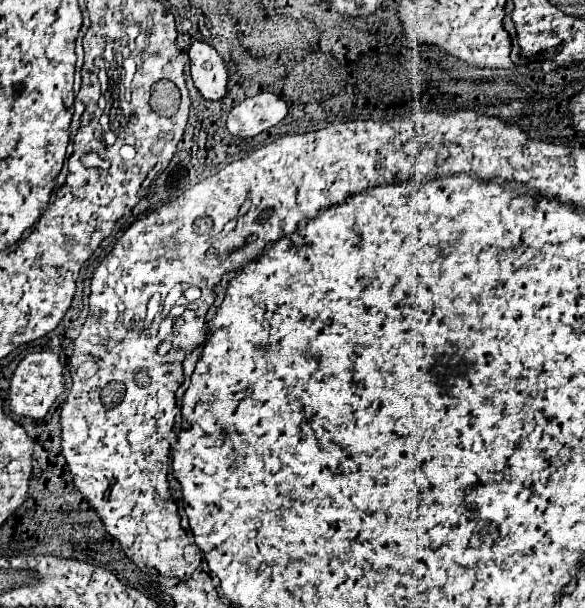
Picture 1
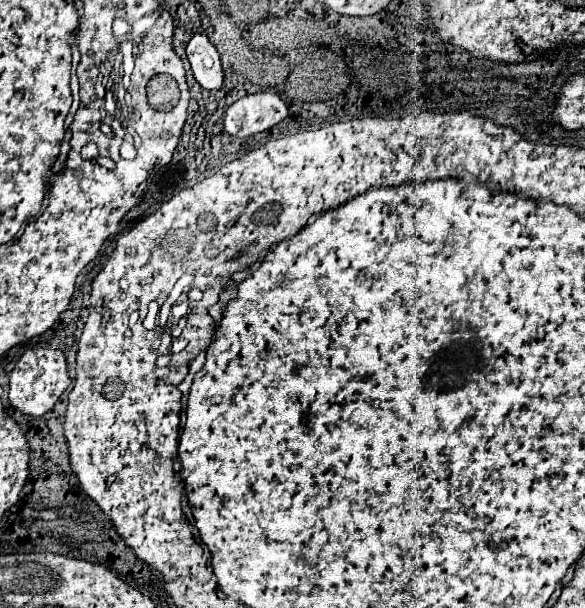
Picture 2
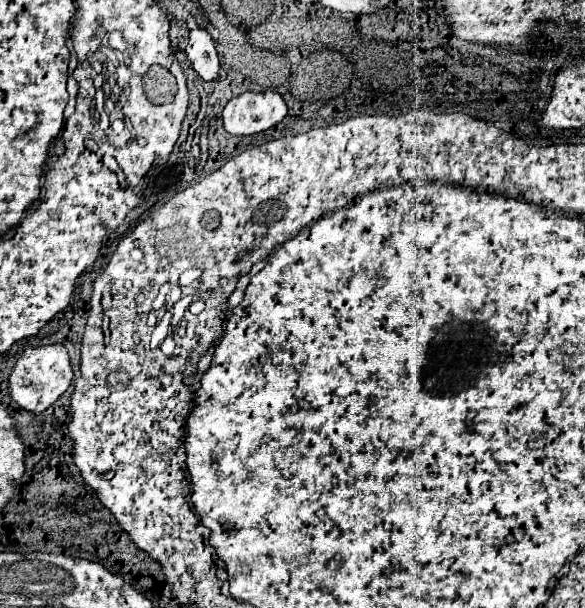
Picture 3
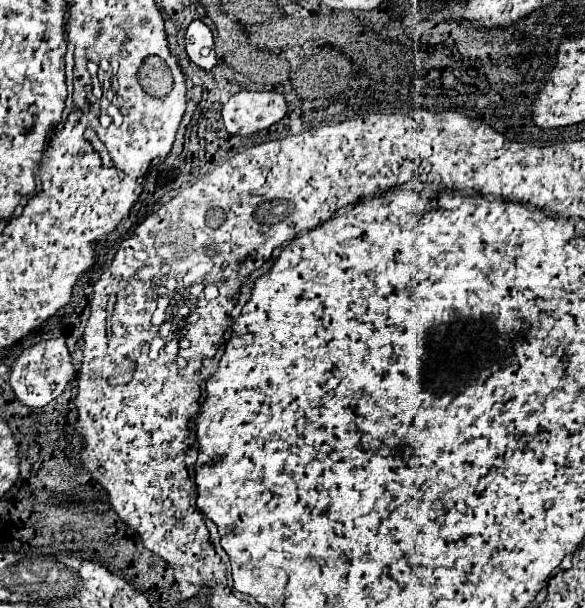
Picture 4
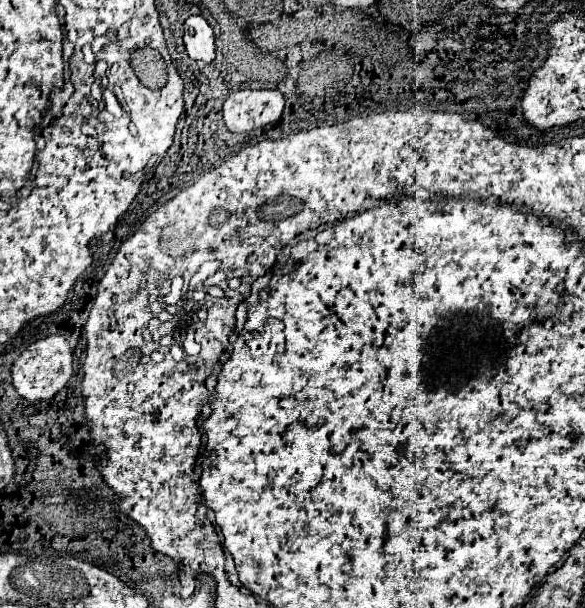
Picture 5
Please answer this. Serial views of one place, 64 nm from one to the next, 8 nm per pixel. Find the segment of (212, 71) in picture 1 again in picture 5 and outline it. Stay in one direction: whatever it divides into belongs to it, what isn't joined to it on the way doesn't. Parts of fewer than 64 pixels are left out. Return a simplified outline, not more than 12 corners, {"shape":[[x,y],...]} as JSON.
{"shape":[[202,16],[186,20],[184,46],[192,60],[214,60],[214,30]]}

